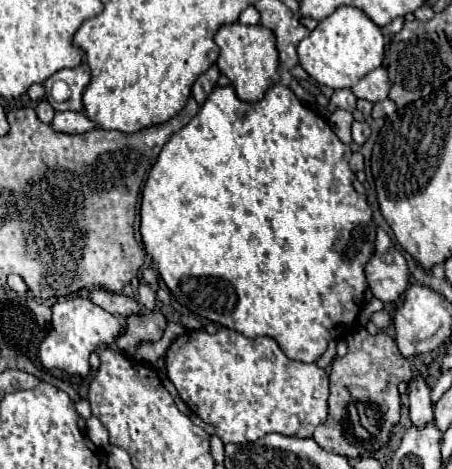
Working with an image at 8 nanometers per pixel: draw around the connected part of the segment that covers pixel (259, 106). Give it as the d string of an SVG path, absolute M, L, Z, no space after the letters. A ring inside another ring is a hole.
M283 84L271 86L265 96L257 102L243 102L233 86L217 86L201 106L199 114L171 140L163 146L157 162L149 170L147 182L143 186L141 198L141 236L147 254L157 264L161 278L175 296L175 300L189 308L193 314L227 326L245 334L247 338L271 336L279 342L281 350L299 362L315 362L325 350L331 338L339 338L345 332L339 324L353 324L363 306L363 294L367 290L365 266L373 256L375 242L375 224L371 220L373 212L367 204L365 194L359 194L353 188L355 174L349 168L351 150L347 144L339 142L331 126L313 110L305 108L299 98Z

